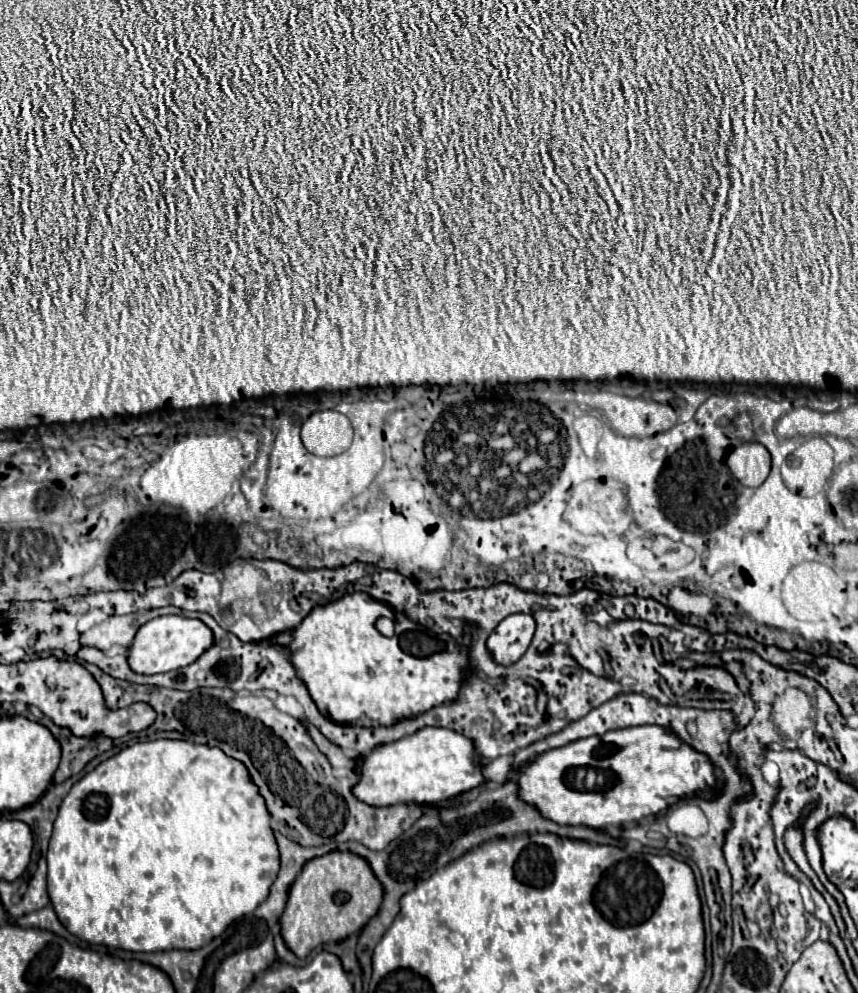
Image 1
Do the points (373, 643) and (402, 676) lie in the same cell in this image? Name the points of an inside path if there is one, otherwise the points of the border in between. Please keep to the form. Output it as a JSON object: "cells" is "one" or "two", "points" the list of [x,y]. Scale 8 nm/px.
{"cells":"one","points":[[390,661]]}

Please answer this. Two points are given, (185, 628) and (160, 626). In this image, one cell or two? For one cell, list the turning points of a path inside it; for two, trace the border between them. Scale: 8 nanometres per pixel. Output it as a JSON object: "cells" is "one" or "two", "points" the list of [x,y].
{"cells":"one","points":[[173,625]]}

